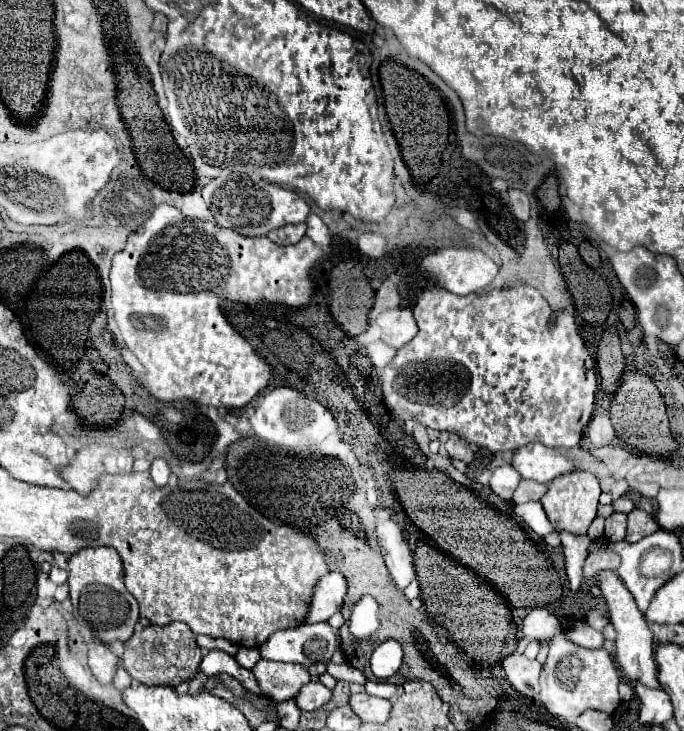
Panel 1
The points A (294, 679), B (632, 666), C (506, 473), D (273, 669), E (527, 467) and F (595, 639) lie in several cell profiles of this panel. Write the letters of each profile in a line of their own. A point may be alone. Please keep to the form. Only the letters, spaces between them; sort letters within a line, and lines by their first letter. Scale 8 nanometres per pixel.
A D
B
C
E
F

